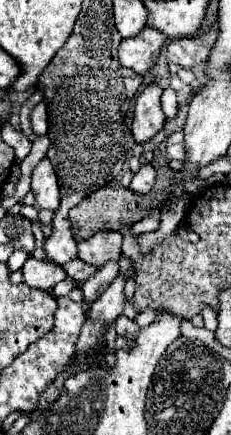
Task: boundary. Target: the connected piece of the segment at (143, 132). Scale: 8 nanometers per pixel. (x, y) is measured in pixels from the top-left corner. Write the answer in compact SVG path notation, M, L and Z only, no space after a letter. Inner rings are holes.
M151 83L145 87L145 91L137 97L135 103L135 115L133 115L133 137L137 143L147 143L151 141L165 125L165 113L161 109L159 97L161 97L161 87Z

